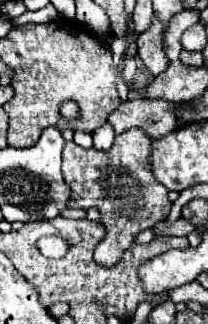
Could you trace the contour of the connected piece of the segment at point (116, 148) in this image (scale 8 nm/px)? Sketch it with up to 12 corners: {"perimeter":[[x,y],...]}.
{"perimeter":[[122,132],[108,152],[64,144],[68,208],[96,208],[112,266],[170,212],[152,140]]}

